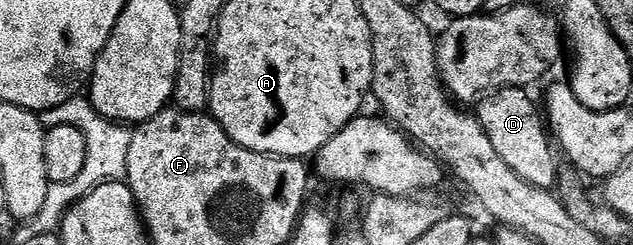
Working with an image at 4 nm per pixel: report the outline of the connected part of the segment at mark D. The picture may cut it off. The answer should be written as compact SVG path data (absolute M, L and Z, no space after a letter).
M500 87L492 90L478 100L477 118L505 165L509 165L525 181L551 189L556 186L557 176L560 174L559 167L555 164L556 152L540 108L538 111L534 101L526 94L528 92L521 87Z

